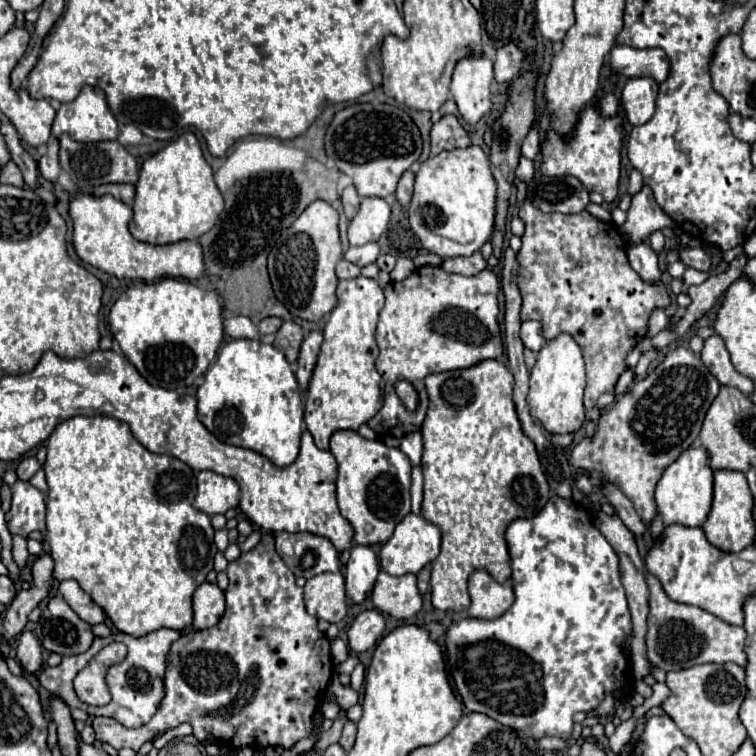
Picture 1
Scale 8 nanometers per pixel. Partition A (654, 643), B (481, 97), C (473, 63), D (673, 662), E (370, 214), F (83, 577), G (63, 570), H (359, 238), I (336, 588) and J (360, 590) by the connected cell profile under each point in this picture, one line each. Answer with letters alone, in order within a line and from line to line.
A D
B C
E H
F G
I
J

